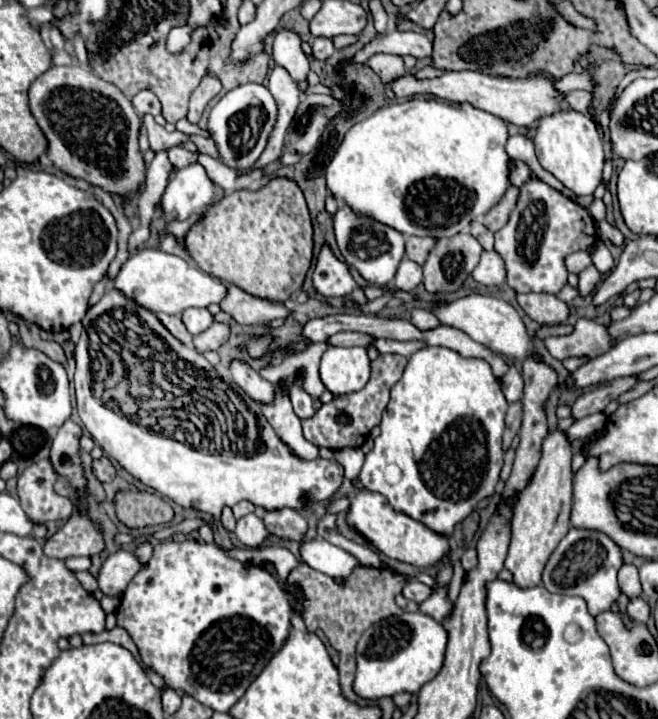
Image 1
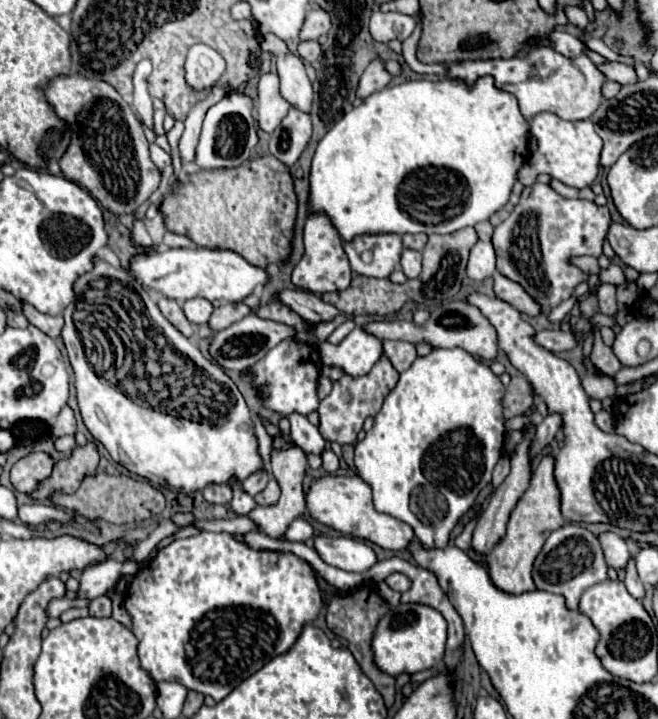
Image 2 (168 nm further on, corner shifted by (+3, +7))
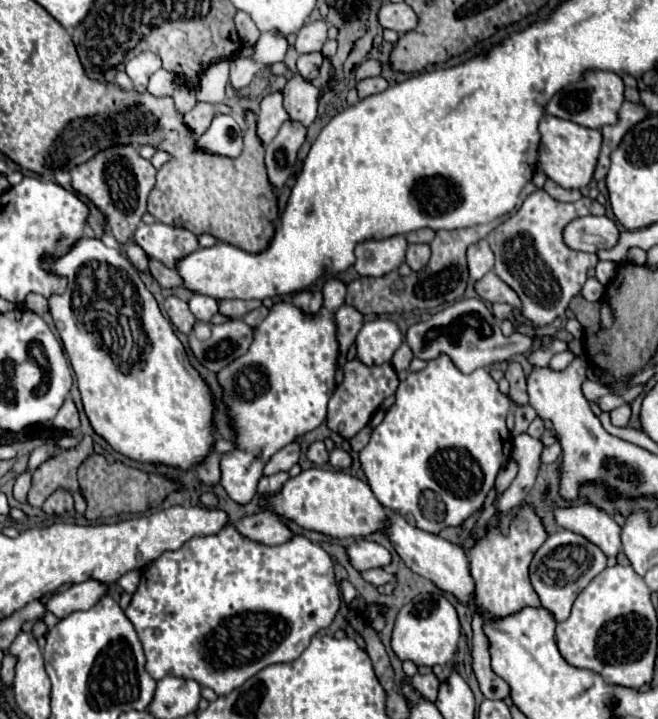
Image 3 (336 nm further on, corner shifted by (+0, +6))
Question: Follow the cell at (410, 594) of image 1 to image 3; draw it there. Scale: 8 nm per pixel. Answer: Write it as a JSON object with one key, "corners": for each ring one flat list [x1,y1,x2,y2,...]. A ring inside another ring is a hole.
{"corners":[[368,569,368,571,362,571,360,575,362,575,364,581,368,581,368,583,372,583,376,587,380,587,380,585,384,585,388,581,394,581,394,575,386,573,384,569]]}

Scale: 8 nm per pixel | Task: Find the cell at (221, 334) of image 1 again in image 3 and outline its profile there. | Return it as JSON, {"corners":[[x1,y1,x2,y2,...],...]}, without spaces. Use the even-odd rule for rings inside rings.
{"corners":[[222,299,220,301,220,313,228,315,232,319,242,319,250,309,260,307,260,301,240,301,240,299]]}

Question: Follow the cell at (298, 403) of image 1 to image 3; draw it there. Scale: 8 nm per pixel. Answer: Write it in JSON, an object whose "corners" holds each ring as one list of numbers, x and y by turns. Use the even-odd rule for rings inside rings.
{"corners":[[316,441,316,443,312,443,310,445,310,449,308,449,308,459,312,461,312,463,316,463,316,465,324,465,324,463,328,463,328,449,326,449,326,445,322,443,322,441]]}

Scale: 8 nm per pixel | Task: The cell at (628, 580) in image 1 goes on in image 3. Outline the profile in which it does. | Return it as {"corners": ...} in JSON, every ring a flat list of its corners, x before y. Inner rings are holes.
{"corners":[[580,503,570,507,554,507,554,521,562,529,570,529,598,545,604,555,616,557,622,549,620,545,620,525,604,511,592,503]]}

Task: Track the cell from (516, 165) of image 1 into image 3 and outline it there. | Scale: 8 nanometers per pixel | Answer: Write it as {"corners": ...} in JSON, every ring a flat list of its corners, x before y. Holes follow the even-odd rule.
{"corners":[[544,115,540,121,540,151,538,151,538,169,558,185,566,189,582,189,592,181,592,173,598,161,602,133,596,129,582,127,578,123]]}

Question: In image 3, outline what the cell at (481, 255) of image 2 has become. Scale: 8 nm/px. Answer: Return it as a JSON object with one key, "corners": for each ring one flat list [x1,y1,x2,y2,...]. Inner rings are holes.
{"corners":[[480,239,478,243,470,245,466,251,466,259,472,281,478,281,480,277,484,277,484,273,488,273,494,267,494,253,486,239]]}

